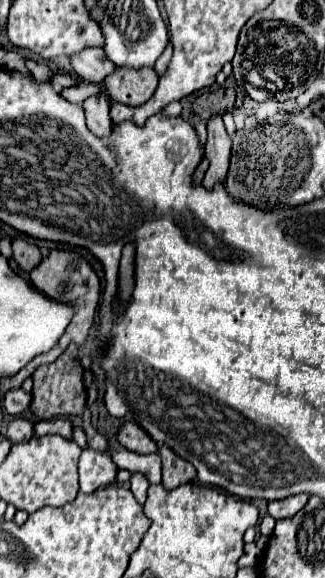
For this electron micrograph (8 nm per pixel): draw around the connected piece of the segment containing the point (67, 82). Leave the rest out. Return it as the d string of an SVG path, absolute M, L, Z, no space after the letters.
M56 74L49 82L52 84L54 90L59 93L65 87L79 84L82 82L82 79L80 77L72 78L68 75Z

